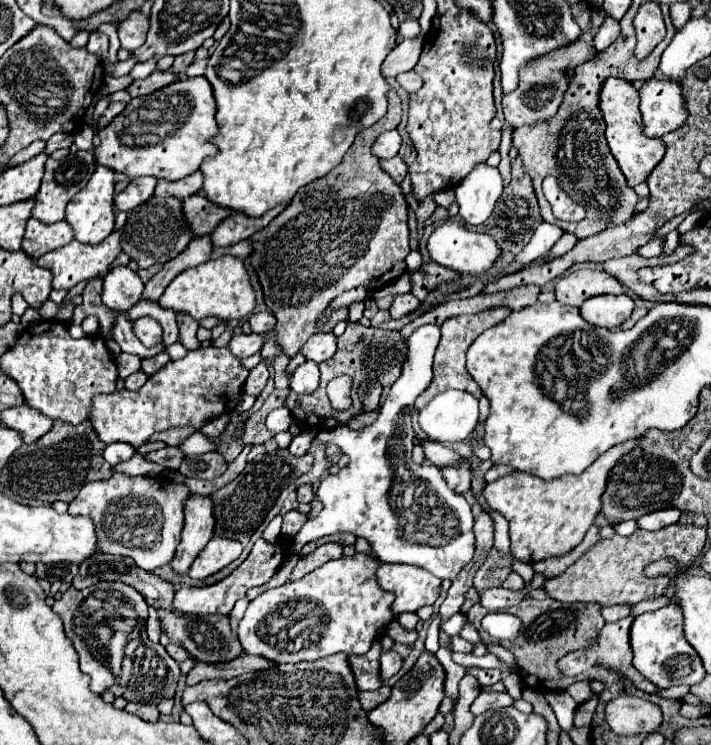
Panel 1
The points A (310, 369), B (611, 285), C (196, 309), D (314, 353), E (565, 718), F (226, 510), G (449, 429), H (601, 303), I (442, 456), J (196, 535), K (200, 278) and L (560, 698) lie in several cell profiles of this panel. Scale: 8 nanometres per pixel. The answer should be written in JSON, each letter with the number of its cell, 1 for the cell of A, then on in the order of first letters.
{"A":1,"B":2,"C":3,"D":4,"E":5,"F":6,"G":7,"H":8,"I":9,"J":10,"K":3,"L":5}

